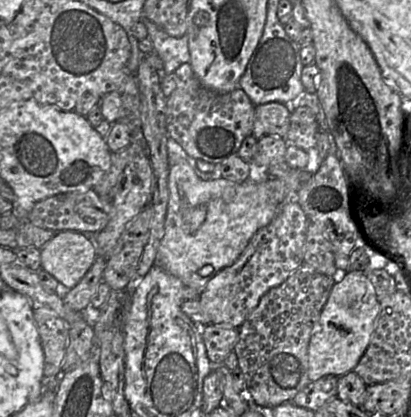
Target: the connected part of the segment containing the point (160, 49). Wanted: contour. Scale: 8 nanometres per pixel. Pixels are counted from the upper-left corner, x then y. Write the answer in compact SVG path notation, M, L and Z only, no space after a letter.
M142 16L141 22L147 28L148 37L151 39L154 51L163 61L162 75L173 73L184 63L190 63L188 35L180 38L172 37L148 18Z

